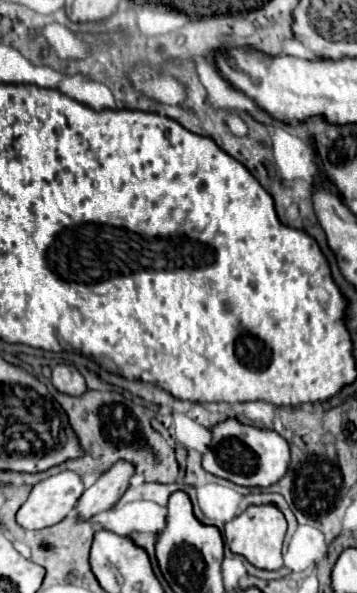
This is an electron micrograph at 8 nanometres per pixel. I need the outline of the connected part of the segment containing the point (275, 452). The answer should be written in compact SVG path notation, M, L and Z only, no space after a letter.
M228 417L210 429L212 443L202 455L202 467L222 479L228 479L244 487L270 487L286 471L290 463L288 441L274 429L258 429L240 423L236 417Z

